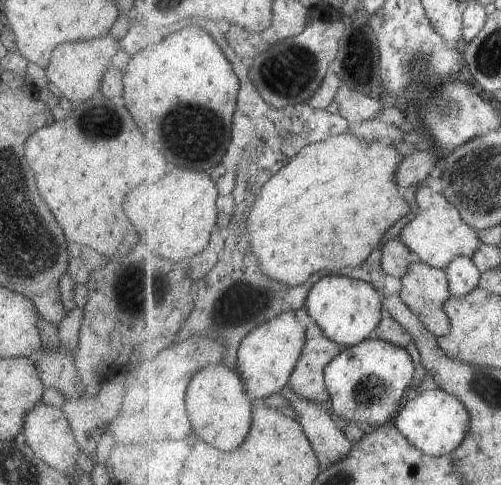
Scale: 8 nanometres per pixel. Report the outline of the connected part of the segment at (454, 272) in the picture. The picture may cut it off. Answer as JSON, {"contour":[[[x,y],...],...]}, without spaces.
{"contour":[[[460,255],[450,261],[446,267],[451,294],[455,297],[464,297],[477,289],[482,278],[482,272],[476,263],[467,256]]]}

